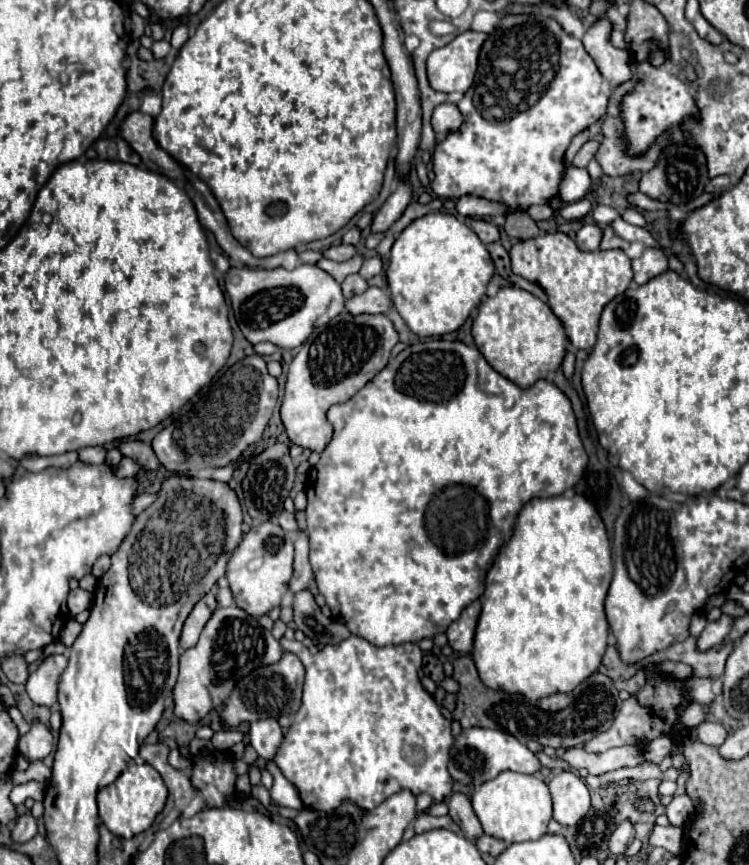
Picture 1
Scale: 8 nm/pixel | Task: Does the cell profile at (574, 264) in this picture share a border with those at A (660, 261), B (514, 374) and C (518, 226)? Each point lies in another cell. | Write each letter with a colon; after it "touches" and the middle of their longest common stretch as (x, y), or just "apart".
A: touches (632, 271)
B: touches (560, 323)
C: touches (529, 237)

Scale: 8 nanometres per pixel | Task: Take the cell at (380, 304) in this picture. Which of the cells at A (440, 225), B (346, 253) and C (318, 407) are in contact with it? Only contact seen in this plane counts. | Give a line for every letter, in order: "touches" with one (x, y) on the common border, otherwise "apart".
A: touches (390, 297)
B: apart
C: touches (365, 313)

